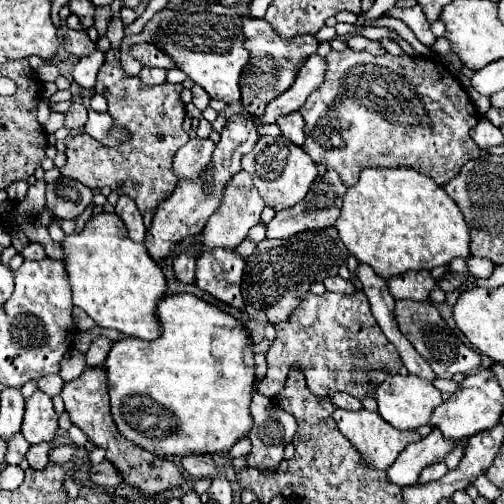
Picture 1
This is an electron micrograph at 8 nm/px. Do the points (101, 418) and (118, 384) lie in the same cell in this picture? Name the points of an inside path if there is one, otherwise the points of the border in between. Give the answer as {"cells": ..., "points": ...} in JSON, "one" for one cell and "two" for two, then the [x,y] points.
{"cells":"two","points":[[104,365],[107,371],[110,411],[121,436],[138,444],[147,452],[159,458],[169,458]]}

